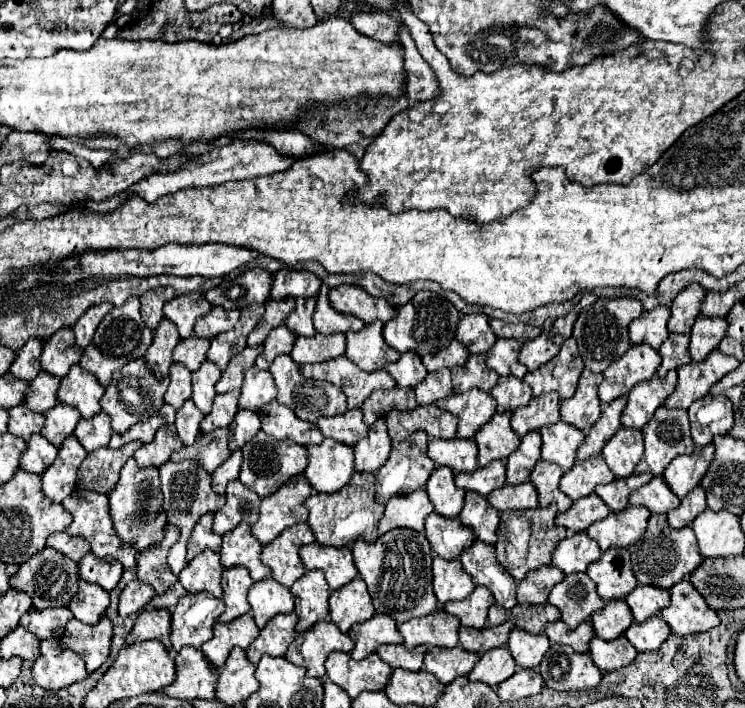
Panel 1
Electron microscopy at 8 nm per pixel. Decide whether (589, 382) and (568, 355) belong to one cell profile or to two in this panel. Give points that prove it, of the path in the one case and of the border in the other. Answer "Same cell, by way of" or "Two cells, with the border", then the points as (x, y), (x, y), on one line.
Two cells, with the border (560, 399), (569, 399), (575, 395), (578, 386), (578, 381), (581, 377), (581, 372), (584, 370), (584, 368)

